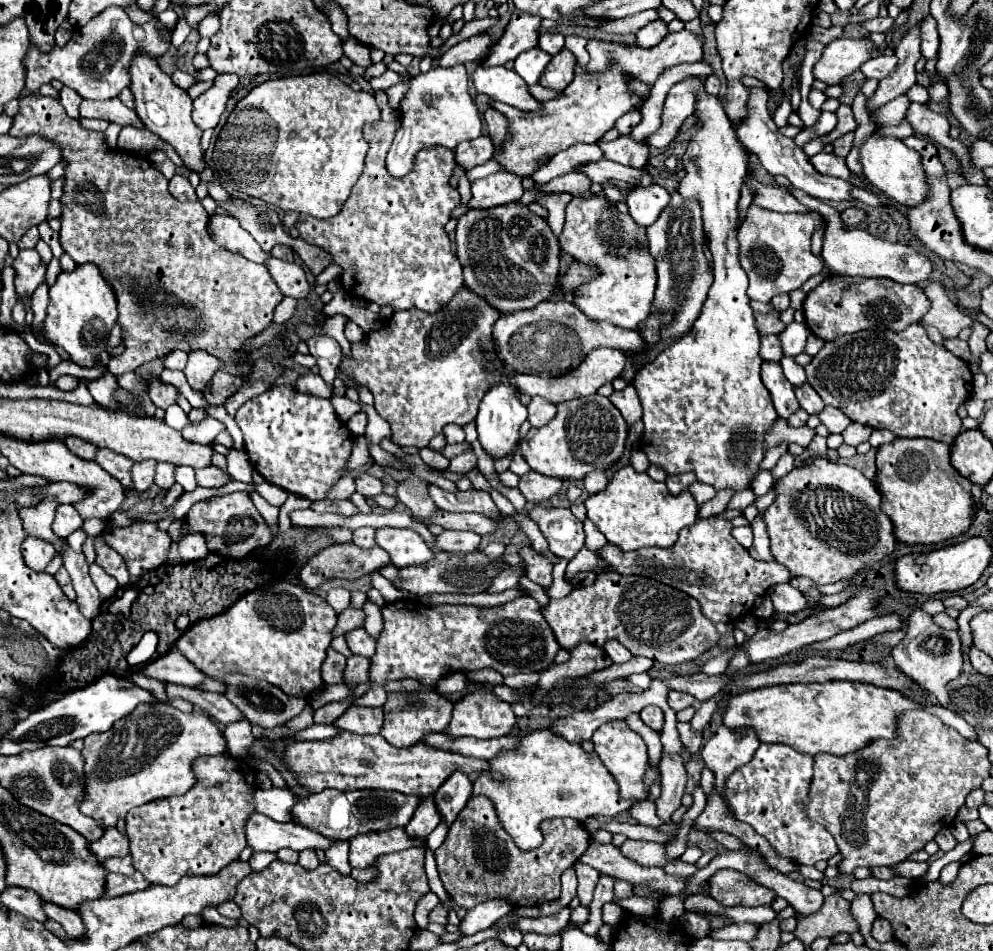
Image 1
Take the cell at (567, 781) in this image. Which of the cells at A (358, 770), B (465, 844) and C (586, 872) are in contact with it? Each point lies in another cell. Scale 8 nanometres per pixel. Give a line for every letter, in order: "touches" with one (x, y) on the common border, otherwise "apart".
A: touches (487, 768)
B: touches (540, 825)
C: apart

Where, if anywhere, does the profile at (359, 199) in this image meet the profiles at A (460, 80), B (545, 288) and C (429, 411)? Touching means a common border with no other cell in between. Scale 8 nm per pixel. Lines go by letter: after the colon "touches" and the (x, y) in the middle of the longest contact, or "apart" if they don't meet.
A: touches (415, 154)
B: touches (461, 267)
C: touches (430, 314)

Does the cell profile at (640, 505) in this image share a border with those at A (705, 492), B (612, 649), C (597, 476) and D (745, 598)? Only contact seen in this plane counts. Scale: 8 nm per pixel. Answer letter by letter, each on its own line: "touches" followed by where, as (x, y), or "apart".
A: touches (693, 498)
B: apart
C: touches (601, 490)
D: touches (654, 546)

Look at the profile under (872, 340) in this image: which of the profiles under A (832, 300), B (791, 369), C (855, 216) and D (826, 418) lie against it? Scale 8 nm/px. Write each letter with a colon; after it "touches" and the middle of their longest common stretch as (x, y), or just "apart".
A: touches (873, 329)
B: touches (805, 373)
C: apart
D: touches (840, 410)

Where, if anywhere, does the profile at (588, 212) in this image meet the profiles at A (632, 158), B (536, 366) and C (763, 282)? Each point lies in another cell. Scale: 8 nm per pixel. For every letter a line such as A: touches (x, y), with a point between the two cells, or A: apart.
A: apart
B: touches (602, 322)
C: apart

